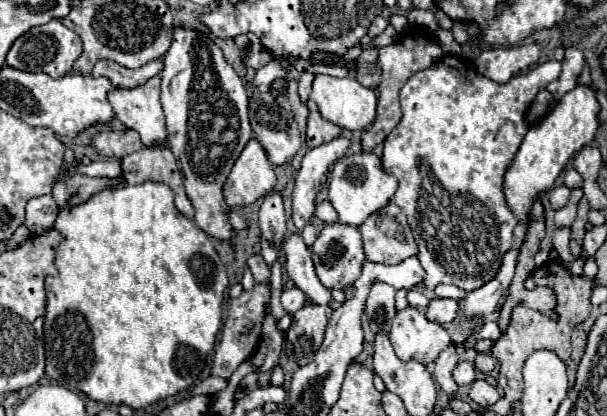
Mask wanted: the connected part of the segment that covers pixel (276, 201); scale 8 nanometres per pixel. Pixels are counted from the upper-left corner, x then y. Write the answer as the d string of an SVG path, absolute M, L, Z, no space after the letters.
M267 194L263 198L261 210L259 210L259 226L261 226L261 236L267 242L271 242L275 248L279 248L287 234L281 194Z

